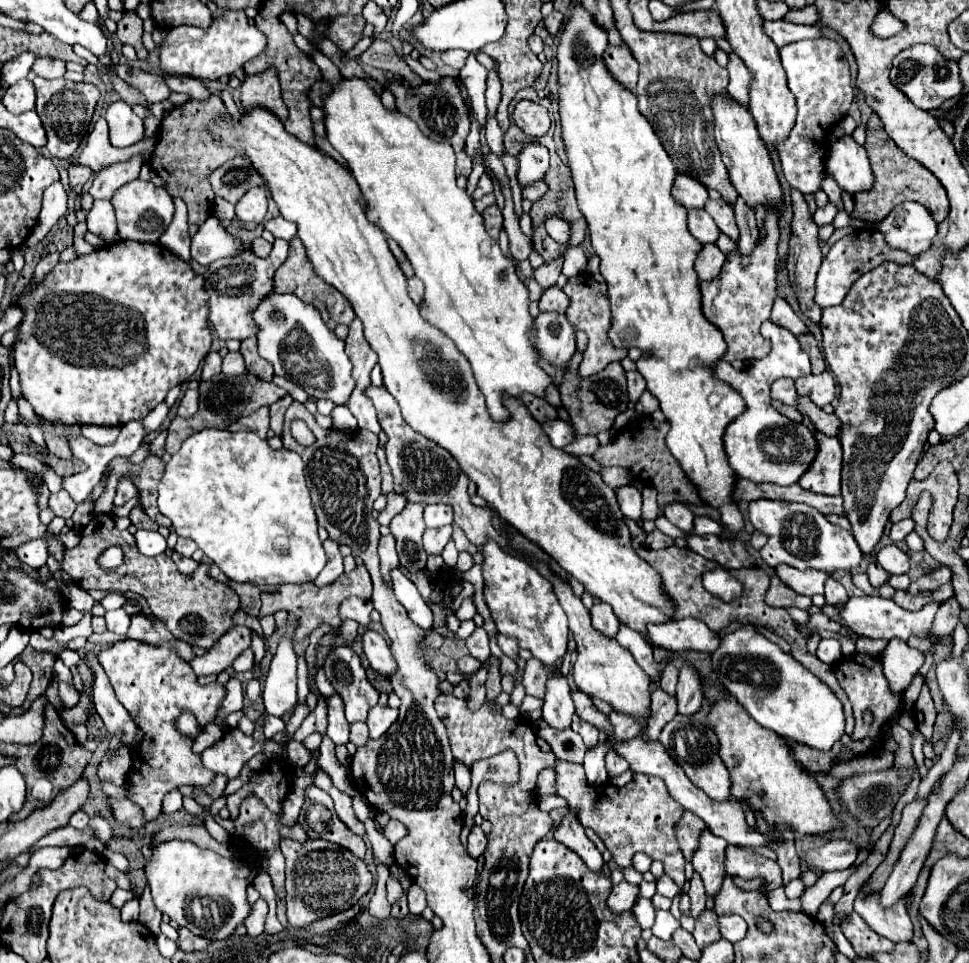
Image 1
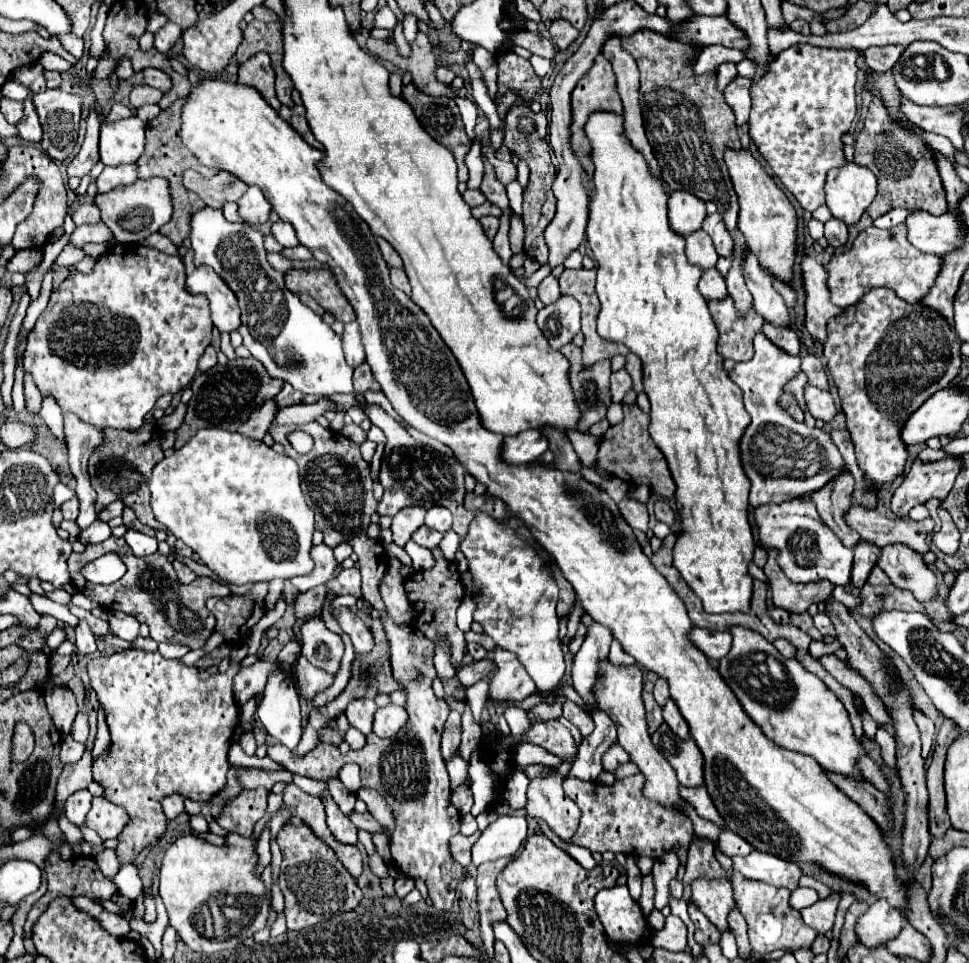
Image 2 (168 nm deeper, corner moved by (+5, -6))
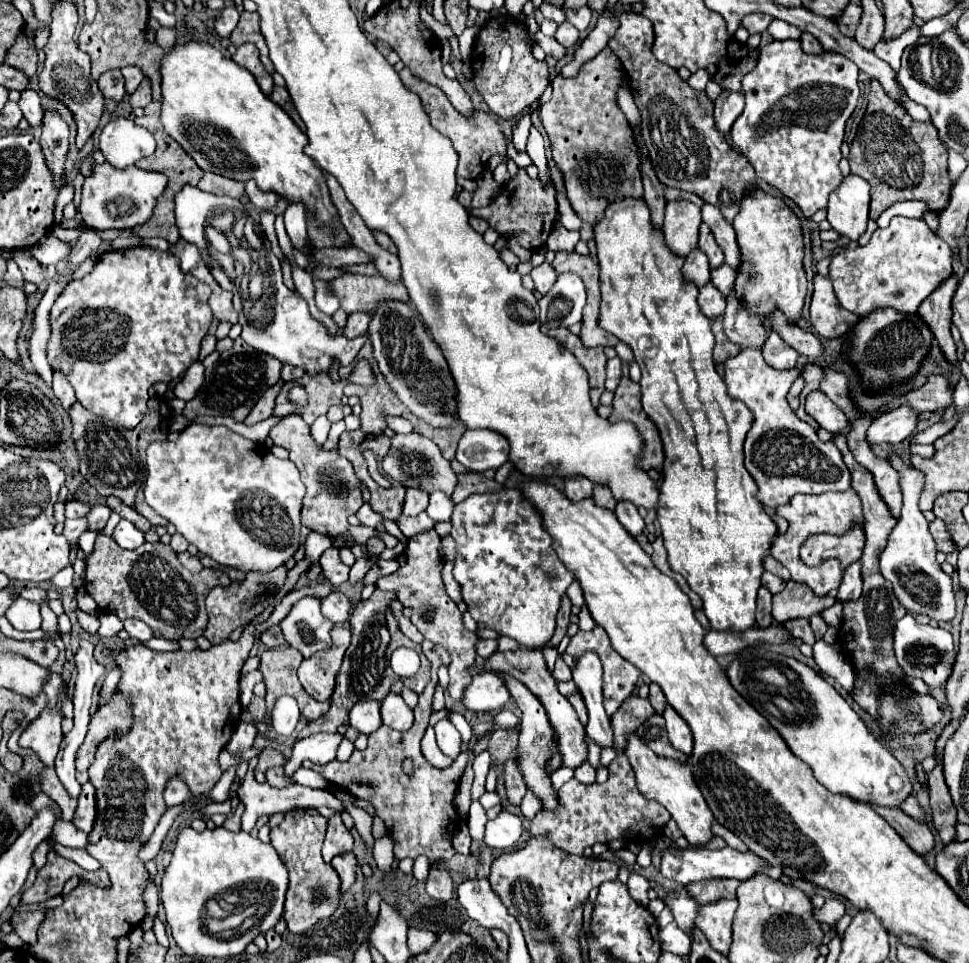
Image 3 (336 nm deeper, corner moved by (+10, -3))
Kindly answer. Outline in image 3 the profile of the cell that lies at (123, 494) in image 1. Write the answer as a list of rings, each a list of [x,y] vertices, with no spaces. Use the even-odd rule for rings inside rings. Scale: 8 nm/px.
[[[103,503],[93,505],[91,511],[89,511],[89,515],[87,515],[87,519],[89,519],[89,529],[91,529],[91,531],[101,531],[101,529],[105,527],[109,515],[111,515],[111,509],[109,509],[107,505],[103,505]]]

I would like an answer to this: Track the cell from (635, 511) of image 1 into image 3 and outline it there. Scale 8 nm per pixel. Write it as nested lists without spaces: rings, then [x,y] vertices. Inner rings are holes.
[[[619,501],[617,507],[615,507],[615,513],[617,513],[617,519],[621,521],[621,525],[623,525],[633,537],[637,537],[637,535],[643,531],[643,527],[645,527],[643,517],[639,515],[637,507],[635,507],[631,501]]]

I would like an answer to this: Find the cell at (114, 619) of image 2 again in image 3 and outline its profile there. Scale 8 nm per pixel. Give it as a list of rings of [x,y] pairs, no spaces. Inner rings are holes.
[[[125,619],[123,625],[125,625],[125,631],[129,633],[129,637],[133,637],[137,641],[147,641],[153,637],[149,627],[145,623],[141,623],[139,619]]]

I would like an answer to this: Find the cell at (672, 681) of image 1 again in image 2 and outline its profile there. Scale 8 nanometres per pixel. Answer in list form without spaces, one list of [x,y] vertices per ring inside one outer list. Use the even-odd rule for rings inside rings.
[[[658,678],[656,680],[656,684],[654,684],[654,700],[660,704],[660,706],[664,706],[666,704],[666,700],[668,700],[668,682],[666,680],[662,680],[662,678]]]

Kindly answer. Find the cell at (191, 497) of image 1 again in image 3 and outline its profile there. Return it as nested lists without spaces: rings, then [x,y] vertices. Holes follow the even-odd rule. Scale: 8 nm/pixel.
[[[193,423],[177,441],[151,443],[147,449],[147,505],[175,525],[177,533],[195,545],[201,555],[245,573],[273,571],[295,555],[303,543],[299,517],[303,495],[305,485],[299,479],[297,467],[289,459],[277,459],[263,443],[249,441],[225,425]]]

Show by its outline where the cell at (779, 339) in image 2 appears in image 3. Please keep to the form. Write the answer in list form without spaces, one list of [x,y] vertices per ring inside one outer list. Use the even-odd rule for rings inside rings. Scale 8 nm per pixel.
[[[771,331],[763,345],[763,357],[771,367],[789,369],[789,367],[795,367],[799,353],[793,351],[793,347],[789,347],[777,333]]]

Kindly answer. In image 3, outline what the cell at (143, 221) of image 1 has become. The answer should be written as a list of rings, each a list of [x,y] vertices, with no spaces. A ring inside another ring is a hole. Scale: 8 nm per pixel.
[[[109,163],[95,165],[93,175],[83,183],[79,211],[83,221],[95,229],[133,229],[147,223],[157,207],[159,195],[167,189],[167,177],[157,171],[143,171],[135,165],[115,169]]]

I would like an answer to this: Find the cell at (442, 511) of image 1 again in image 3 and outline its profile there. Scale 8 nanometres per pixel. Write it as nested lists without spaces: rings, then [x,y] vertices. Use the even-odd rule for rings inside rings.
[[[441,491],[431,493],[425,513],[433,521],[449,521],[451,519],[451,511],[453,511],[453,501],[445,493],[441,493]]]

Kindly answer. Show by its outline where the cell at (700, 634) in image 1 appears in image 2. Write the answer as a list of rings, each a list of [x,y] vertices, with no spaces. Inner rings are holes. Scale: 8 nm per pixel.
[[[694,628],[690,632],[690,638],[710,660],[724,658],[730,652],[730,646],[732,646],[730,632],[712,632],[712,630]]]

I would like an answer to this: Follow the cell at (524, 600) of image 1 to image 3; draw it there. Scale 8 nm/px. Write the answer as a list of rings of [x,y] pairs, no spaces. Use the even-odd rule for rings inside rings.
[[[503,489],[499,493],[471,495],[469,499],[457,503],[451,515],[451,523],[451,537],[457,543],[453,577],[461,585],[463,601],[467,603],[471,617],[477,623],[483,623],[487,629],[515,639],[525,649],[543,649],[545,643],[553,637],[561,595],[575,577],[565,569],[557,553],[553,553],[551,539],[541,527],[541,515],[537,515],[537,511],[517,489]]]

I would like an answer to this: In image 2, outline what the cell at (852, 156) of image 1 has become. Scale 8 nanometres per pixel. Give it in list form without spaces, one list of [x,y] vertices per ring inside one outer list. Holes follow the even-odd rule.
[[[856,164],[830,170],[826,180],[826,206],[846,226],[854,226],[876,196],[876,178]]]

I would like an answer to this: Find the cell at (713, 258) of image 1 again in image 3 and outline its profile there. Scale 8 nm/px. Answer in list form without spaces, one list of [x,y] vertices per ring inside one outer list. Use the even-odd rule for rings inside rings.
[[[711,281],[699,287],[697,303],[699,303],[703,315],[707,315],[711,319],[717,315],[723,315],[723,311],[725,311],[725,297],[721,295],[721,291]]]

